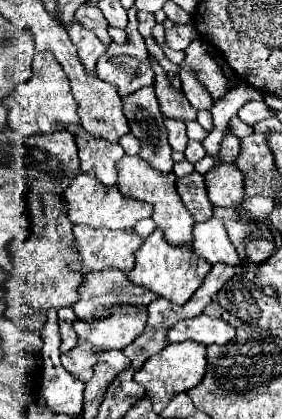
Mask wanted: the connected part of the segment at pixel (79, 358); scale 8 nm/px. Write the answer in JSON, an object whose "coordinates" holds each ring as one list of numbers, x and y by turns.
{"coordinates":[[79,339,77,347,65,355,61,355,61,365,77,379,87,381,93,375,93,365,95,365,97,355,89,351,89,345]]}

